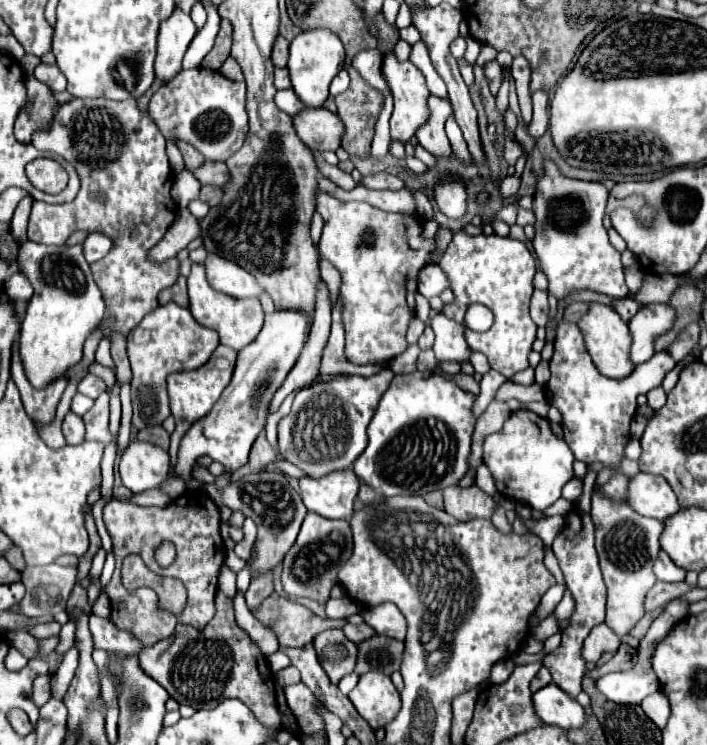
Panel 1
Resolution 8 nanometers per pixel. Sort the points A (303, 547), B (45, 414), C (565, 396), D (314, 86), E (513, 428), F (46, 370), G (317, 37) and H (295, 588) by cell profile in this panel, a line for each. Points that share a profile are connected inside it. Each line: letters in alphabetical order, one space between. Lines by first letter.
A H
B
C
D G
E
F

